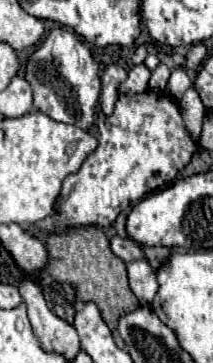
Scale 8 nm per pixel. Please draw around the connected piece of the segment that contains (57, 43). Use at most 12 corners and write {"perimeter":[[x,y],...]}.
{"perimeter":[[69,28],[29,56],[33,106],[89,130],[99,64]]}

